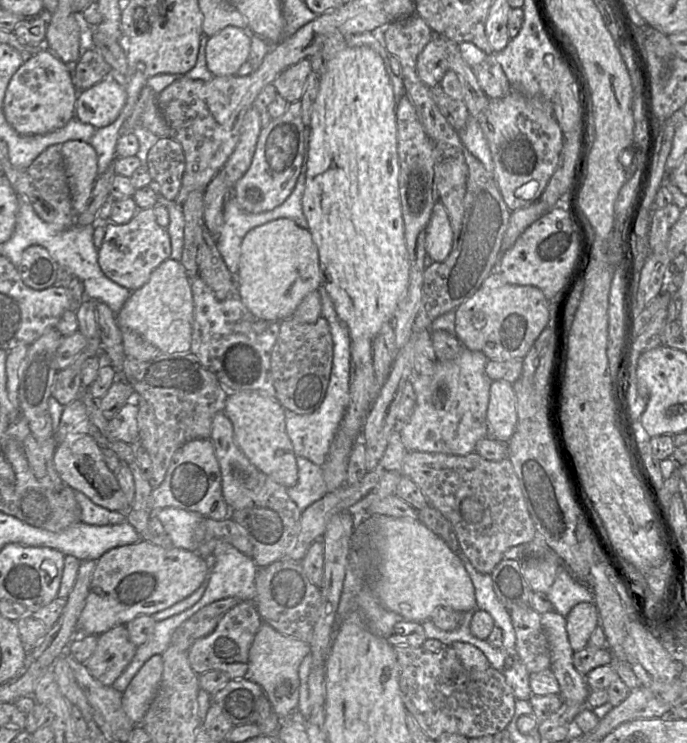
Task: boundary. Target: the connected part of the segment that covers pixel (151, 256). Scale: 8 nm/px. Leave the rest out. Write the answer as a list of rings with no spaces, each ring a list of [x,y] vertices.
[[[154,208],[138,209],[125,224],[106,224],[105,236],[98,249],[98,263],[103,273],[112,281],[133,292],[144,286],[152,272],[171,255],[168,232],[155,218]]]

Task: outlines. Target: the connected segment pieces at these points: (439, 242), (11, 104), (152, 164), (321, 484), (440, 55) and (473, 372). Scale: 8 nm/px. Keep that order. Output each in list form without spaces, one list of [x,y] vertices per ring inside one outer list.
[[[438,201],[426,230],[425,248],[434,262],[445,261],[452,249],[453,231],[444,205]]]
[[[46,47],[26,57],[6,88],[3,112],[7,122],[22,135],[40,135],[65,126],[75,115],[79,91],[72,83],[70,66]]]
[[[161,137],[149,150],[147,170],[160,186],[160,196],[175,201],[182,185],[185,157],[182,146],[171,137]]]
[[[296,456],[296,465],[297,482],[287,488],[286,492],[302,513],[312,503],[321,499],[327,493],[327,488],[323,479],[322,466],[300,456]]]
[[[434,36],[417,59],[417,74],[430,89],[438,86],[449,70],[446,40],[442,36]]]
[[[462,346],[455,358],[438,361],[432,374],[412,374],[410,381],[416,396],[415,405],[408,421],[399,428],[407,451],[453,455],[475,451],[476,443],[489,434],[487,407],[492,380],[485,373],[487,362],[482,352]]]

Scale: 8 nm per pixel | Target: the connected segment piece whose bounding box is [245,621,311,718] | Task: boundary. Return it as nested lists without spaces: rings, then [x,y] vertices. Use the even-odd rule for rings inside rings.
[[[264,621],[254,637],[245,677],[263,688],[273,710],[280,718],[288,717],[297,710],[300,697],[299,667],[310,651],[309,643],[287,636]]]

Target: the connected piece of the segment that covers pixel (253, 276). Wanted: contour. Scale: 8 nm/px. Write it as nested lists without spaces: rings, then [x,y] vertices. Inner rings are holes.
[[[290,219],[273,220],[251,229],[242,241],[239,271],[235,277],[238,295],[255,317],[267,321],[292,317],[302,300],[321,286],[319,255],[311,233]]]

